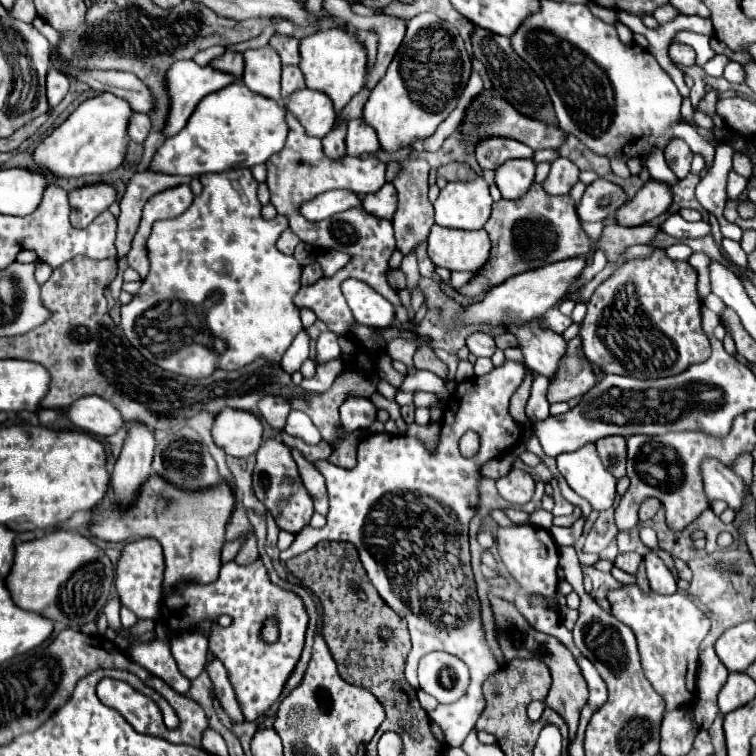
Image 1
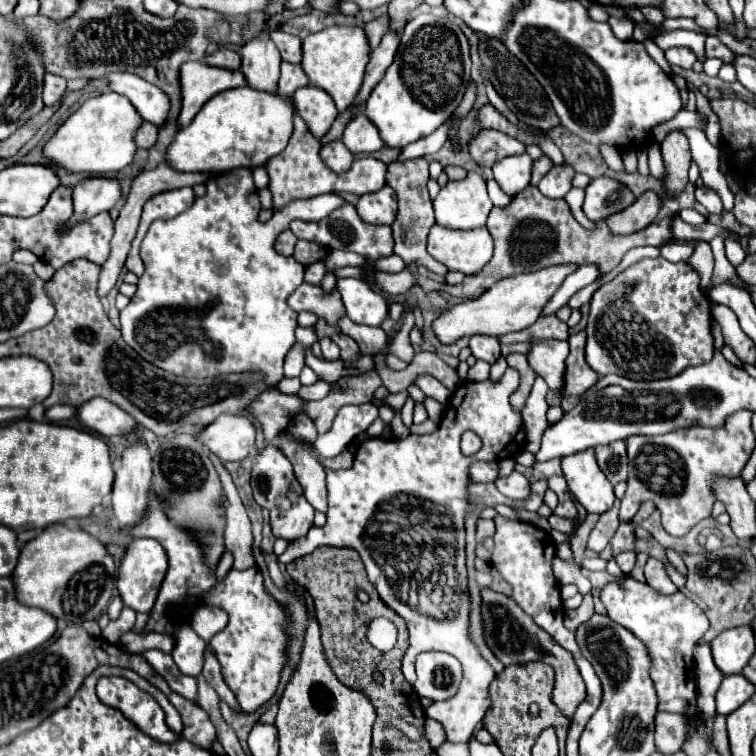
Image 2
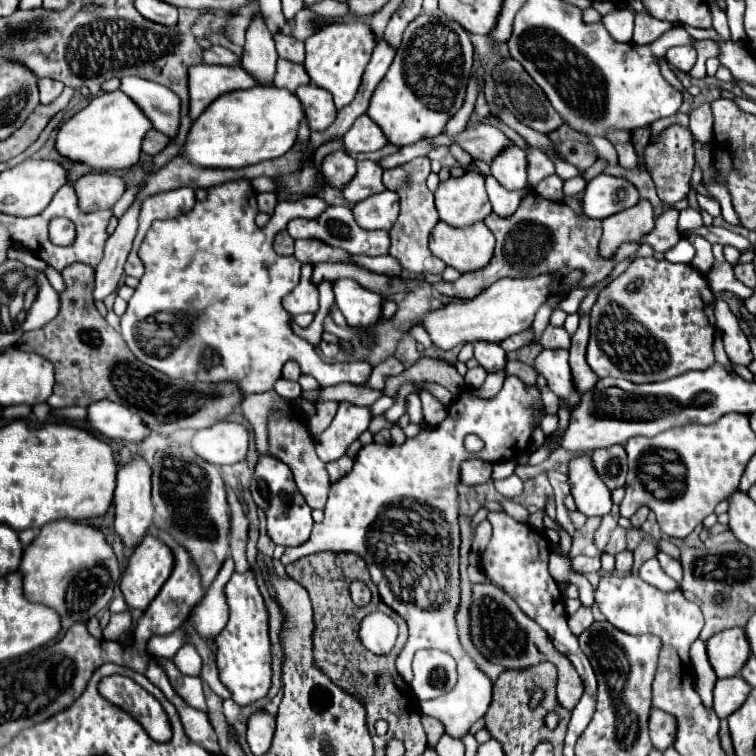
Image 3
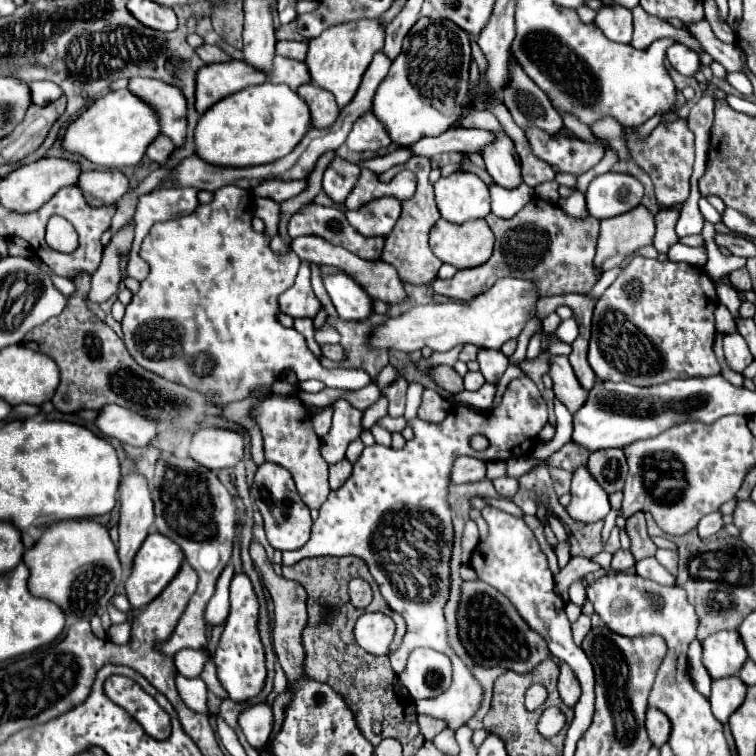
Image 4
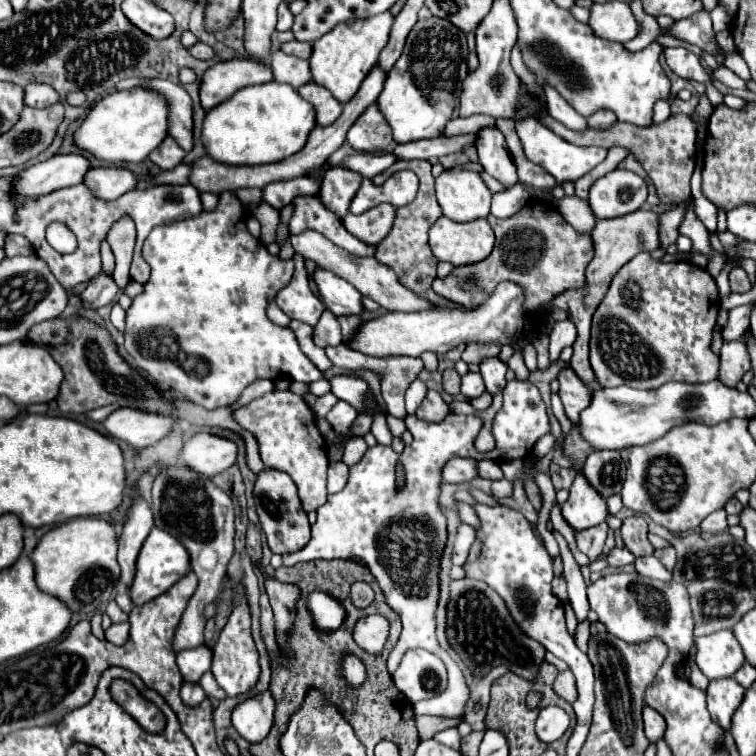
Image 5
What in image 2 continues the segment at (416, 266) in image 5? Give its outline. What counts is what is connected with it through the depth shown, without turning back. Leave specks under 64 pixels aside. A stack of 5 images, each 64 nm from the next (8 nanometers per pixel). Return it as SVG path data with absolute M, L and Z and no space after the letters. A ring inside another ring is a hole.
M416 158L416 160L406 160L406 162L392 162L388 166L388 174L386 174L386 184L394 188L396 196L398 196L398 214L396 220L392 224L394 230L394 252L406 262L406 264L424 264L428 270L446 276L448 268L444 268L444 264L436 262L434 258L430 258L430 254L426 252L426 238L430 228L434 226L434 210L432 210L432 200L428 196L428 160L426 158Z

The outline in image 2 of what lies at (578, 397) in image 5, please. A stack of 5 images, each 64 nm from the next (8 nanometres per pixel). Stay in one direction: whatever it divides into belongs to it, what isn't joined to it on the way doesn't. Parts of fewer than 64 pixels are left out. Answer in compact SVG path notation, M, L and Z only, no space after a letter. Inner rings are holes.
M530 340L528 364L532 370L546 380L550 386L562 386L564 376L564 360L568 356L566 340Z

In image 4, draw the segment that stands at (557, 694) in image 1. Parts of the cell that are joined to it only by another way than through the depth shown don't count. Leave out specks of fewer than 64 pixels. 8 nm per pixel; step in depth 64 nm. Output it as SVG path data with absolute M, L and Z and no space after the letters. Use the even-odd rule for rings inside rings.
M482 580L462 584L458 622L460 622L460 638L478 664L486 662L488 666L488 660L496 660L506 670L522 670L522 668L536 668L542 660L552 656L546 640L542 640L542 636L538 636L524 622L524 618L510 604L510 600ZM562 662L560 678L558 678L558 692L560 692L562 702L564 702L568 708L574 708L574 704L576 704L578 698L580 698L580 684L578 684L578 678L574 676L572 668L570 668L568 664L564 664L564 662Z

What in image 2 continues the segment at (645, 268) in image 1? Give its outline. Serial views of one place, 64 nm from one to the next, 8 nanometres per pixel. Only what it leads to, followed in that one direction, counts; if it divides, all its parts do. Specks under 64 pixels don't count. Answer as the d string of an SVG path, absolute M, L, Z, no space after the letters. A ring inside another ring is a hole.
M662 256L644 258L594 292L586 326L586 362L600 376L618 374L632 380L660 380L676 376L688 366L704 364L714 356L710 318L710 300L700 290L700 278L690 264L674 264Z

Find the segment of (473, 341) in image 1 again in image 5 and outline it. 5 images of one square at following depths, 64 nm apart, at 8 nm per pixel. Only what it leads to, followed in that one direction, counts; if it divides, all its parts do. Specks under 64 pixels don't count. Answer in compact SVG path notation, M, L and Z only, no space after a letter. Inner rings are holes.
M492 356L492 358L486 358L482 364L480 364L480 374L484 378L484 384L486 384L486 390L490 394L496 394L498 390L502 390L506 386L506 380L504 380L504 374L506 374L508 366L498 358L498 356Z

